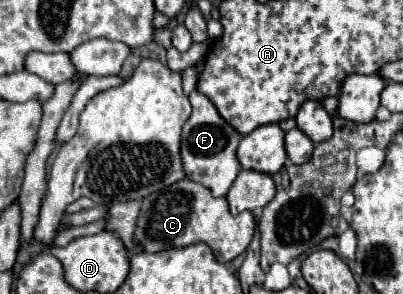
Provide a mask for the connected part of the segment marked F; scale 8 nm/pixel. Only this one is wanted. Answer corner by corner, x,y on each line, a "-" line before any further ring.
196,89
190,93
190,103
192,115
182,129
182,149
180,149
186,177
208,187
214,197
224,197
234,179
238,177
238,173
242,171
242,165
236,159
240,133
220,117
212,101
206,95
198,93

